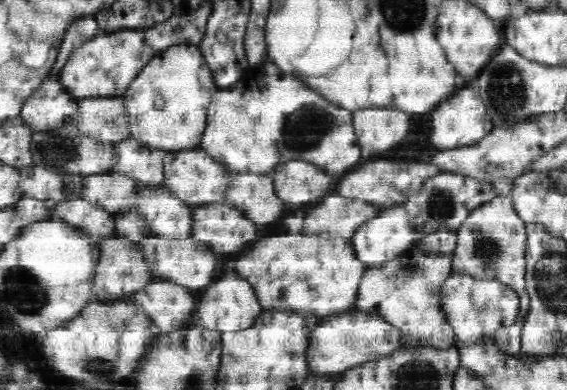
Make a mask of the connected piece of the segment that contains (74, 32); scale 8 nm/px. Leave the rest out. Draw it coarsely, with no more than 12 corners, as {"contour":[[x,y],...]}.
{"contour":[[92,16],[64,32],[51,73],[58,76],[69,54],[100,33]]}

